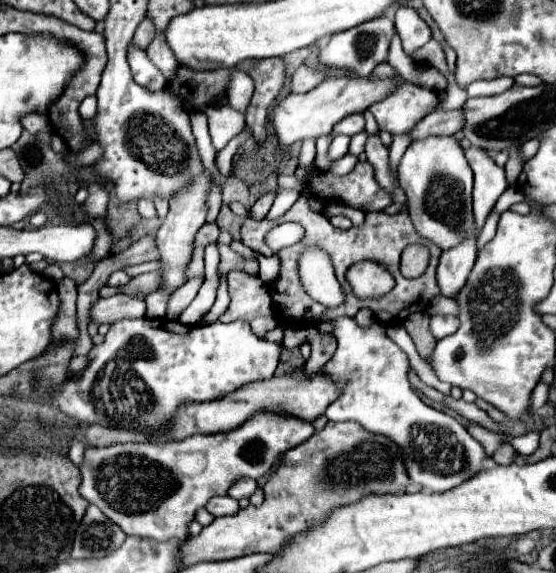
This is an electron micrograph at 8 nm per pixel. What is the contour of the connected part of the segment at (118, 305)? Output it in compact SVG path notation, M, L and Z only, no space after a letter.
M123 294L99 298L89 308L89 322L97 324L111 324L119 318L139 318L139 316L145 316L145 302Z

